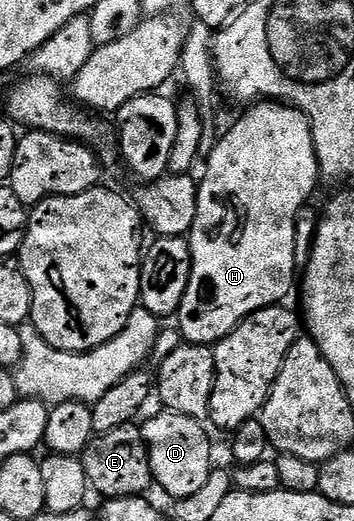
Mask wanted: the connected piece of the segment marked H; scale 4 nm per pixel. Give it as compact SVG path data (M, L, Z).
M261 100L249 105L248 110L232 127L221 133L219 142L213 150L213 154L206 159L208 167L204 170L204 179L199 179L196 191L198 192L198 216L194 216L192 233L187 235L188 246L192 250L192 267L190 268L190 280L186 284L186 296L182 296L182 304L178 311L180 318L180 334L185 343L194 346L207 346L220 342L233 328L244 318L249 318L254 312L258 312L267 306L275 306L285 301L284 297L292 290L292 285L298 282L298 262L296 266L296 220L300 217L308 197L316 190L316 185L322 182L318 156L314 148L314 136L312 125L308 123L307 116L294 106L275 100Z

